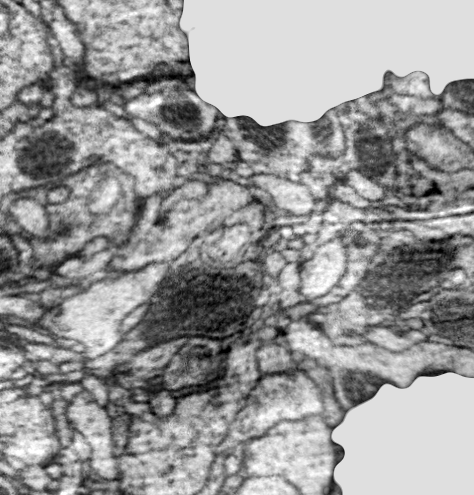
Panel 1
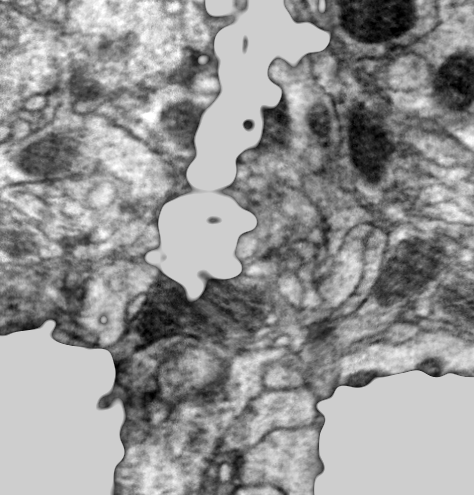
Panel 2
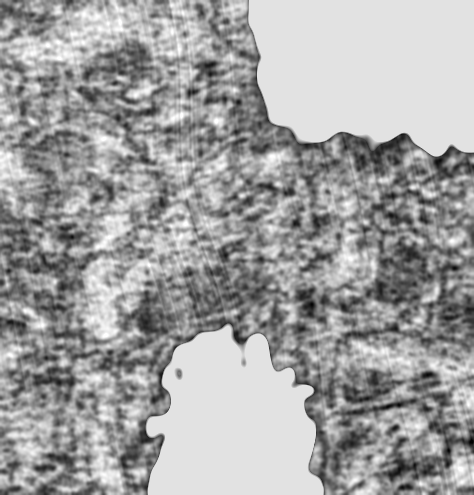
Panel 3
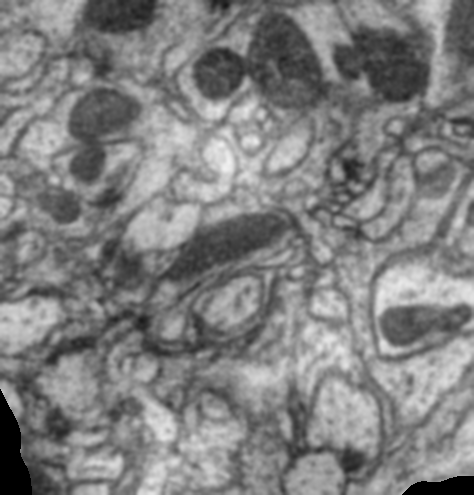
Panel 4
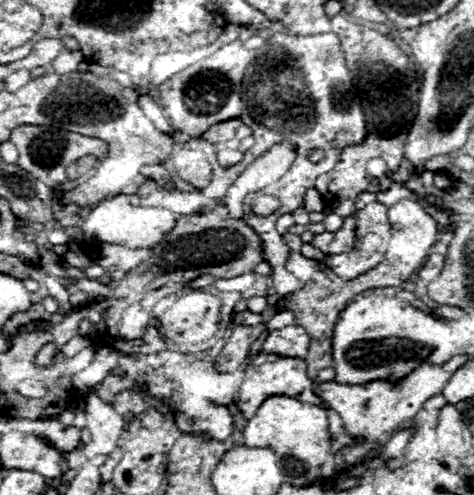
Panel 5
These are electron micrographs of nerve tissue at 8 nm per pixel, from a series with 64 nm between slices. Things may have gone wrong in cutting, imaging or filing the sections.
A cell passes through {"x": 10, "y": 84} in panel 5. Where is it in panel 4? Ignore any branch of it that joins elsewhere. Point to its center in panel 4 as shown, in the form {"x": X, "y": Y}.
{"x": 47, "y": 101}

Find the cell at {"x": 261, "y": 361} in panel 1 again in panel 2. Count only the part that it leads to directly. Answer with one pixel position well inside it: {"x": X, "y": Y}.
{"x": 277, "y": 376}

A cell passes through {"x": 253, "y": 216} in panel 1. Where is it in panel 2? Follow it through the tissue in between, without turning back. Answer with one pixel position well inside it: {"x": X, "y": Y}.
{"x": 270, "y": 225}

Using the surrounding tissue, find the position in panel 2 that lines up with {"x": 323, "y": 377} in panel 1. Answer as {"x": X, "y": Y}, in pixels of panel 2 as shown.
{"x": 326, "y": 387}

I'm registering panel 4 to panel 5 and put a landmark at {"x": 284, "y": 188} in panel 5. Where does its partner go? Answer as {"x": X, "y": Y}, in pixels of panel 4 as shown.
{"x": 308, "y": 170}

